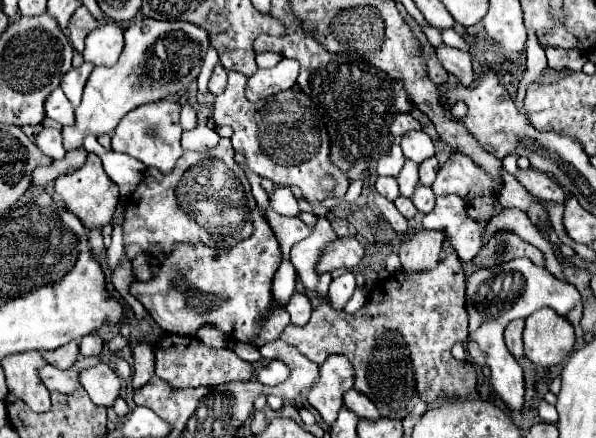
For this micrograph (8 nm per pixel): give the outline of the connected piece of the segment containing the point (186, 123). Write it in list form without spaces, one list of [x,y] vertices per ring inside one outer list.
[[[183,104],[183,110],[181,110],[181,126],[183,130],[191,130],[197,126],[197,118],[195,118],[195,110],[191,104]]]

